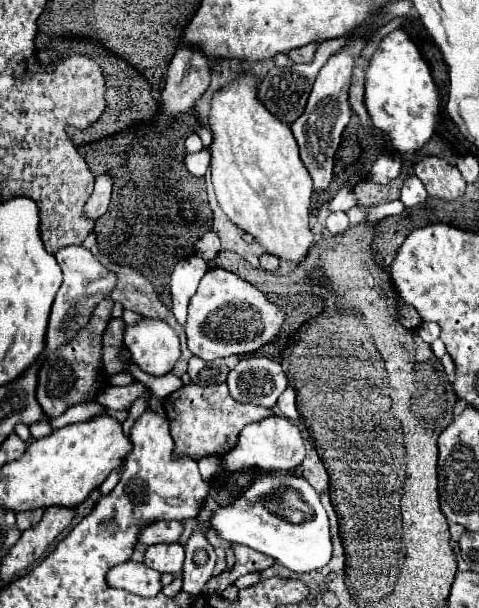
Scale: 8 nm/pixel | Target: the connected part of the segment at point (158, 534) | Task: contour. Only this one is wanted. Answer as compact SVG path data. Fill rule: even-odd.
M156 520L152 524L148 524L148 528L144 526L140 530L138 542L144 546L150 544L170 544L170 542L178 542L178 536L182 534L182 524L176 520L164 522L164 520Z

